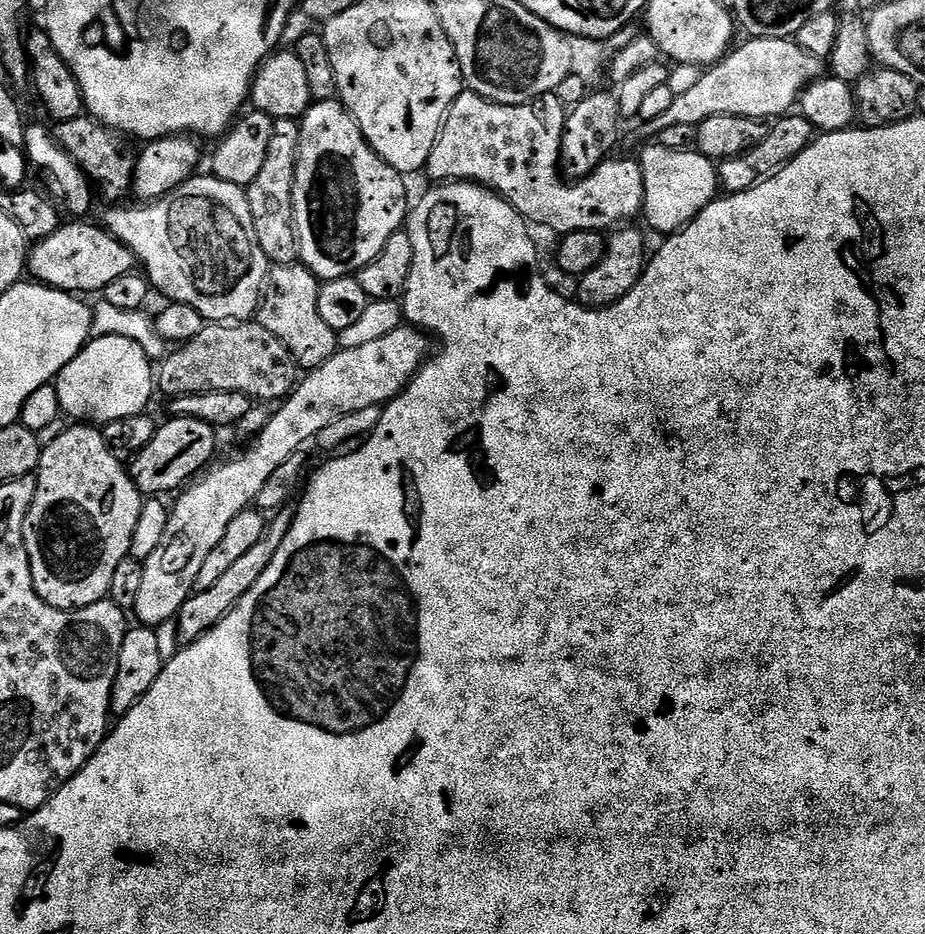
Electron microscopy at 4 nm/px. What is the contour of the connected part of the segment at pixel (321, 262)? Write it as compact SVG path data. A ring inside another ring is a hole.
M339 99L311 103L299 121L300 145L294 174L294 222L300 247L299 263L309 268L321 282L356 276L382 254L392 235L405 227L410 211L405 177L369 146L358 122Z

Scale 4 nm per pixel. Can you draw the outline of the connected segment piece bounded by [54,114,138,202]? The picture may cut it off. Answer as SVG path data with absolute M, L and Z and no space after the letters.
M85 114L73 120L61 120L55 125L56 143L70 154L74 163L88 175L89 180L104 196L109 196L112 202L120 202L129 195L134 170L136 169L137 149L131 148L123 132L115 132L107 128L99 120Z

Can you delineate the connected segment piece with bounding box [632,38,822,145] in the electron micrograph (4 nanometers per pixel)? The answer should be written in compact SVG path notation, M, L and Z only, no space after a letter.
M748 38L745 41L745 44L737 43L720 63L701 71L698 83L688 93L678 94L674 103L659 118L637 123L633 142L643 145L658 138L666 126L696 126L706 122L706 118L714 118L714 114L734 114L751 120L771 121L791 113L805 88L821 79L821 57L811 56L795 39Z

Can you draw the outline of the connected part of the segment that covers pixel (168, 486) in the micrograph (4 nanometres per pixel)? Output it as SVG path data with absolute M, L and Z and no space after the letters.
M172 416L168 418L168 421L161 423L156 429L154 438L150 438L150 446L146 446L141 452L137 452L135 456L131 457L130 460L130 471L132 474L132 481L138 486L138 490L148 498L155 497L157 494L164 494L160 492L172 492L175 493L177 490L183 489L185 485L189 483L193 478L199 477L201 473L205 471L213 463L212 455L216 452L216 436L218 436L217 429L211 428L206 422L202 422L198 418L186 418L185 416Z

